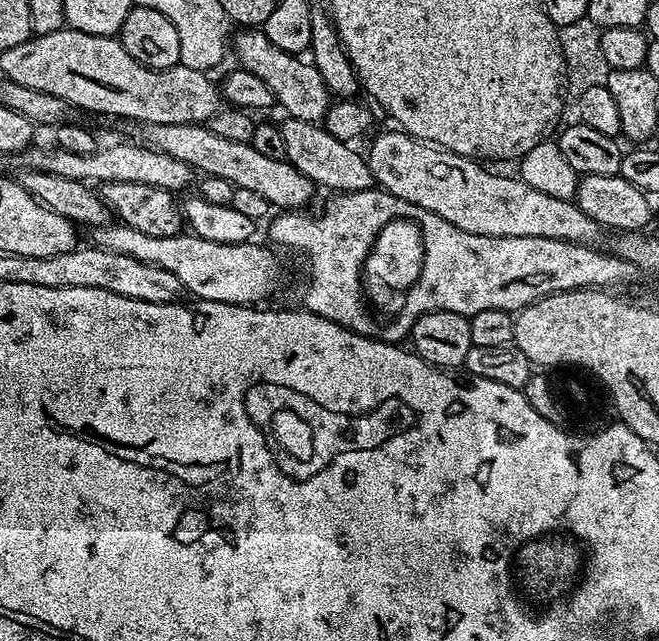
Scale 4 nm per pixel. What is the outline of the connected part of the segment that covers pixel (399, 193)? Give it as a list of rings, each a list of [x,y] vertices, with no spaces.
[[[403,130],[395,131],[382,133],[369,146],[368,152],[366,151],[366,159],[375,183],[383,191],[394,194],[394,198],[402,198],[414,206],[422,206],[422,210],[430,210],[430,214],[438,214],[438,218],[446,218],[446,222],[450,222],[454,226],[458,226],[458,230],[466,230],[470,234],[541,236],[589,246],[595,245],[596,239],[602,235],[600,224],[594,222],[594,218],[582,214],[575,199],[563,200],[554,198],[554,194],[542,194],[542,190],[534,190],[534,186],[530,186],[515,175],[512,175],[513,177],[499,176],[498,173],[488,169],[491,167],[470,160],[467,156],[459,156],[444,148],[438,148],[435,144],[417,140],[416,137],[409,136]]]

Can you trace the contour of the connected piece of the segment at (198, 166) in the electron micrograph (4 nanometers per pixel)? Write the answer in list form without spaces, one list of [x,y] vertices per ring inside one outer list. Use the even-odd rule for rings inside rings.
[[[207,123],[186,125],[154,125],[149,124],[143,129],[143,143],[147,147],[170,154],[170,158],[178,158],[186,162],[197,173],[226,178],[236,188],[254,190],[265,196],[267,202],[276,210],[300,210],[312,200],[314,183],[304,177],[286,159],[266,158],[259,150],[254,150],[252,143],[229,142],[226,138],[214,134]]]

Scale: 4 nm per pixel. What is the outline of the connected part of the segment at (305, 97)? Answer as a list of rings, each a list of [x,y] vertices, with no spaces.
[[[262,30],[237,31],[234,36],[234,52],[240,55],[239,67],[250,70],[250,74],[258,74],[258,78],[262,78],[266,86],[270,86],[276,104],[284,107],[284,112],[289,117],[308,123],[323,121],[328,108],[334,102],[334,97],[326,82],[322,82],[322,74],[318,74],[315,64],[299,55],[278,50]]]

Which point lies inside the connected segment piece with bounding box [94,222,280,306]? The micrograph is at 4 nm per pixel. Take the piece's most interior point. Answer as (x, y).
(246, 274)

